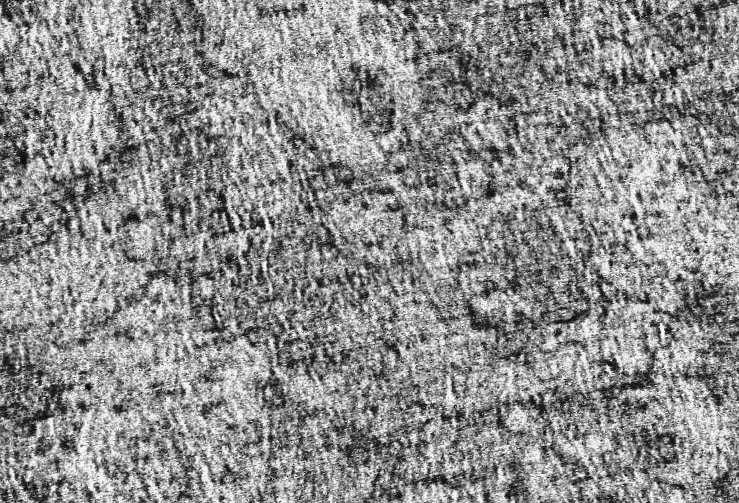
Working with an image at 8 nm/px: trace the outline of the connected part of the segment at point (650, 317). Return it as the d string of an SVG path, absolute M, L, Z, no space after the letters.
M614 299L606 303L602 333L600 333L600 349L604 361L608 361L616 371L628 375L644 375L650 369L652 353L656 347L668 343L672 339L670 329L666 325L666 315L656 311L644 301L632 299Z

